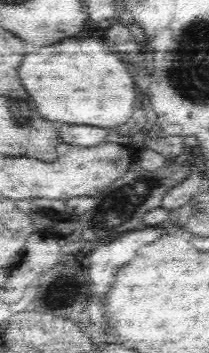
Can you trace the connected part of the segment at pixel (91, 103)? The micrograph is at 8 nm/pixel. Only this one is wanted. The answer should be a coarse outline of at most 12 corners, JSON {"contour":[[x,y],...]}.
{"contour":[[96,38],[26,54],[40,116],[114,132],[136,110],[129,66]]}

